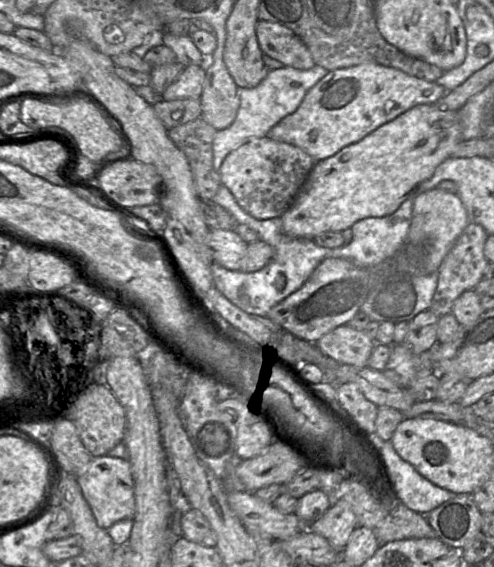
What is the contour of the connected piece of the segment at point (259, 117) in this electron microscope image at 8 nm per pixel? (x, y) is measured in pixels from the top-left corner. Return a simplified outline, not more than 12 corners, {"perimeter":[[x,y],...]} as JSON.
{"perimeter":[[270,70],[239,88],[234,122],[218,130],[213,167],[249,138],[294,113],[329,71]]}

